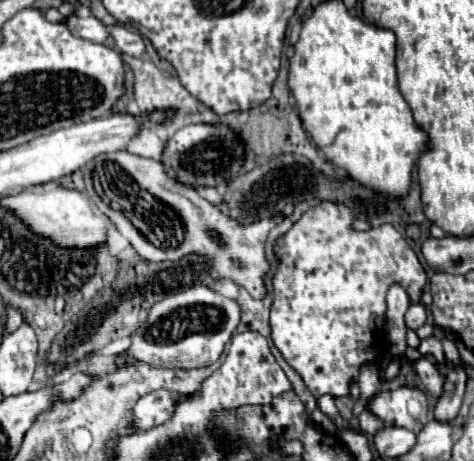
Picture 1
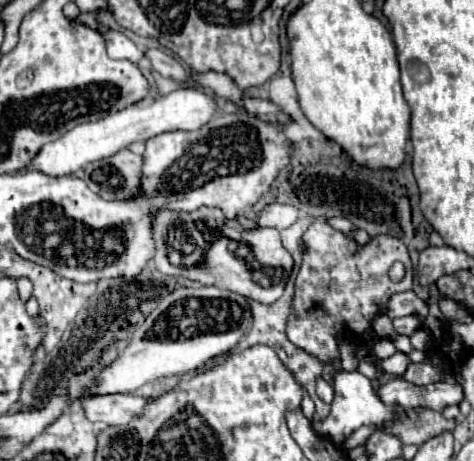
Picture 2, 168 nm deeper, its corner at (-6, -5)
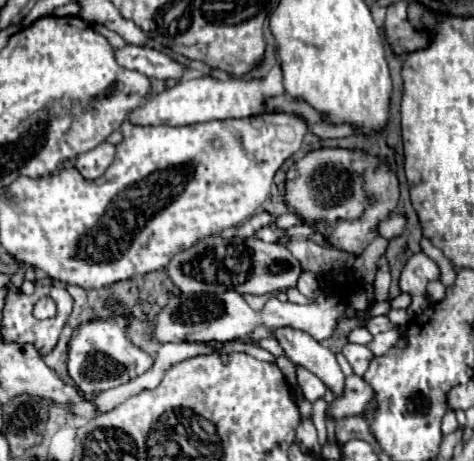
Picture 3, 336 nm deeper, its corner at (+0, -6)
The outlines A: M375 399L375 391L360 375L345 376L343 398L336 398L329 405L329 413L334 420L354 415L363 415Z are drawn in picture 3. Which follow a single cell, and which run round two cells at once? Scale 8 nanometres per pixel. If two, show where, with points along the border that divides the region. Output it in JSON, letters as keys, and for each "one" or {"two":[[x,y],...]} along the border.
{"A":"one"}

